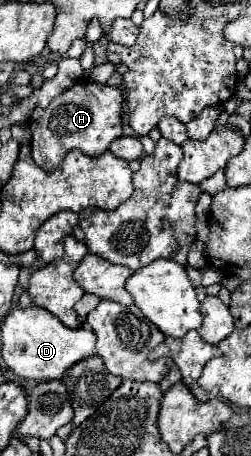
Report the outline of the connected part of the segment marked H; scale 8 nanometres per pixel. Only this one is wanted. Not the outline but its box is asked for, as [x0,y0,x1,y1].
[27,80,123,170]

